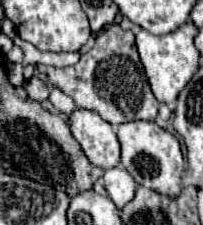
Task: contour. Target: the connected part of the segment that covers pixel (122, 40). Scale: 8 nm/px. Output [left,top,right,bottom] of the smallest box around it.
[38,24,158,126]

